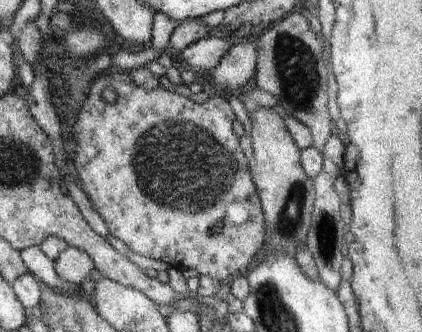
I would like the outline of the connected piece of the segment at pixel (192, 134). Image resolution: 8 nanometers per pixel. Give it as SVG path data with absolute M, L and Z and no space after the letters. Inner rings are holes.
M112 69L94 76L93 82L88 84L85 100L73 121L73 129L76 130L74 140L76 143L76 159L72 170L81 190L92 202L94 210L102 216L110 235L122 240L132 252L140 256L161 260L170 265L170 268L192 269L196 270L197 275L210 276L210 278L222 281L231 280L235 276L244 275L248 272L252 258L265 242L264 212L256 186L252 181L250 164L241 150L239 137L234 134L233 122L235 120L235 114L226 96L213 93L206 102L200 105L173 92L167 84L156 89L146 89L138 86L136 82L132 82L127 71ZM106 88L116 90L116 102L113 104L102 100L102 92Z

